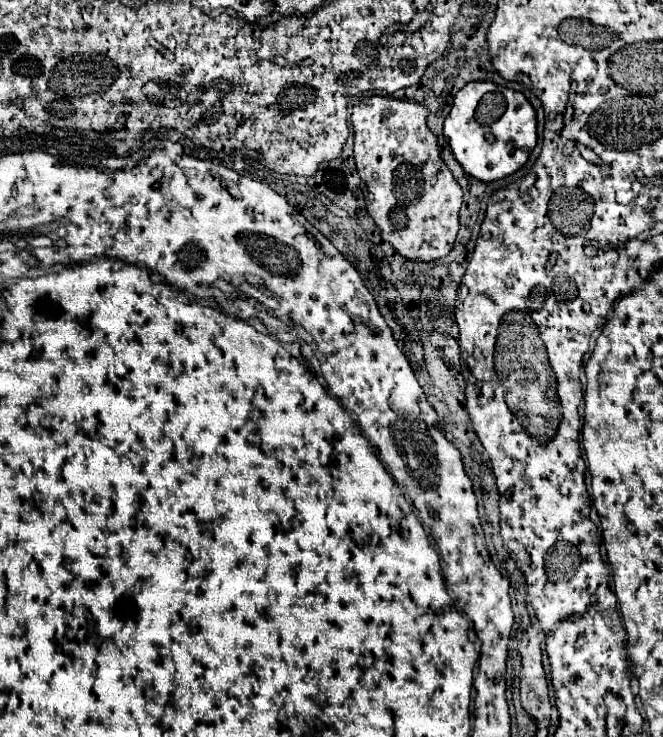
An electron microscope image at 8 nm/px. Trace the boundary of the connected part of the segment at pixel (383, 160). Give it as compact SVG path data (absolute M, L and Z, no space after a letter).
M367 96L353 106L351 122L355 130L355 162L363 184L369 190L367 212L381 230L383 240L391 242L395 250L407 260L433 262L445 258L457 238L459 208L463 190L439 154L435 134L427 126L429 108L411 100L397 100L391 96Z

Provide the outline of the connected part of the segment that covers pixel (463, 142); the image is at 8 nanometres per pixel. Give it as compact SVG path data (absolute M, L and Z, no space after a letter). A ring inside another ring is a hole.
M481 80L467 82L455 94L455 104L445 120L443 134L457 162L463 166L463 170L481 182L491 182L517 172L527 162L531 150L537 146L537 112L523 92L517 92L511 88L499 88L495 82L481 82ZM487 134L493 134L495 142L487 142L485 140Z

